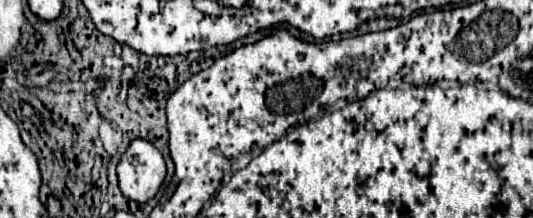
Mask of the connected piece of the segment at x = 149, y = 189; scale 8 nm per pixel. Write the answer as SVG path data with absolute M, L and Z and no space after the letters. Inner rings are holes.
M133 140L117 166L119 188L133 202L151 200L159 192L165 174L167 166L161 152L147 140Z

